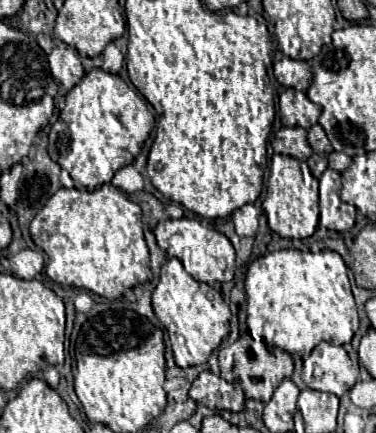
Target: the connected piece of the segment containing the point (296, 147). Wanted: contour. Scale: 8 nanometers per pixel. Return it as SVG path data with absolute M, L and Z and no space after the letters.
M281 128L273 136L271 146L277 154L287 154L297 160L307 160L313 154L307 142L307 130L303 128Z

